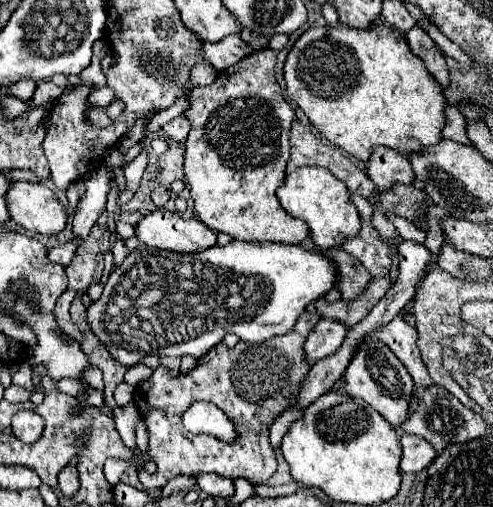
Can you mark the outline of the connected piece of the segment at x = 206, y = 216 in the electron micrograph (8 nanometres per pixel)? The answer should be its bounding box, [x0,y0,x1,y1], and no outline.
[185,48,309,244]

